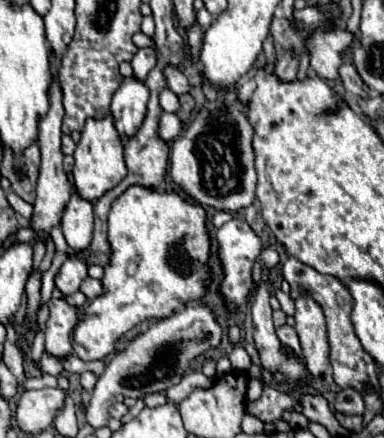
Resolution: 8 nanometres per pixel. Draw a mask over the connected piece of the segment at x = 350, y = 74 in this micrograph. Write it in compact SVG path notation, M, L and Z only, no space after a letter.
M346 63L342 65L342 67L340 67L340 77L346 91L357 97L368 97L367 91L361 87L364 86L364 84L353 64Z

